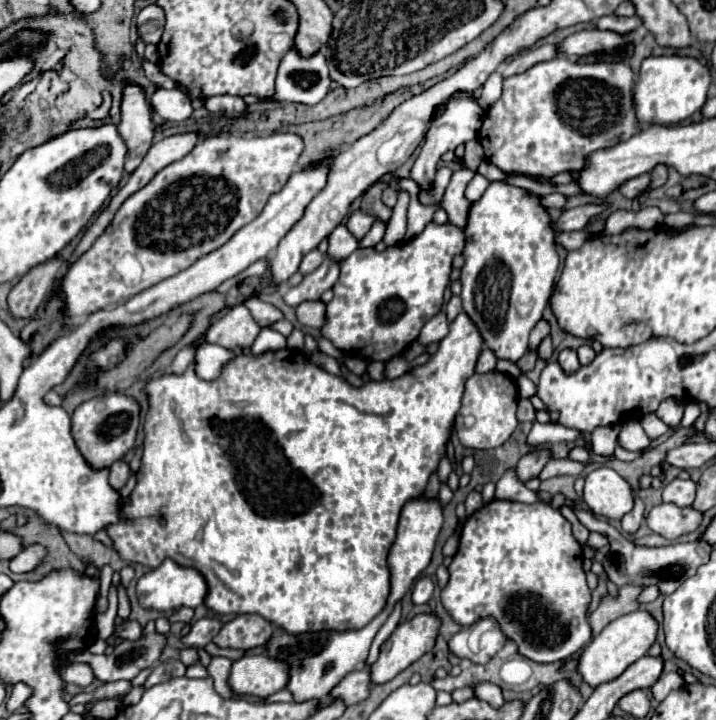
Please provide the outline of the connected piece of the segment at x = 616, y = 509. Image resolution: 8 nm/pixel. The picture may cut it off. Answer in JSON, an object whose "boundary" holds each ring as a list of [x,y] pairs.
{"boundary":[[[608,466],[596,468],[586,476],[582,500],[596,516],[622,518],[634,506],[632,488]]]}

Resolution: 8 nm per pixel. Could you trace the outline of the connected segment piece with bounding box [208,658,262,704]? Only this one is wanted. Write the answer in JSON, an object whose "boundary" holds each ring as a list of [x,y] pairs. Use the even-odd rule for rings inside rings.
{"boundary":[[[212,658],[210,666],[208,666],[208,676],[214,680],[214,688],[218,690],[218,694],[220,694],[222,698],[242,698],[242,700],[252,702],[252,704],[262,702],[262,698],[240,696],[240,694],[234,694],[234,692],[232,692],[230,684],[228,684],[230,668],[232,668],[232,660],[228,660],[228,658]]]}

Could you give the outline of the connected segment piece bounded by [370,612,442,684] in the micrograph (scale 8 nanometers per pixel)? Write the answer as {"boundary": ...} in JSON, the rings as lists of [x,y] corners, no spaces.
{"boundary":[[[418,614],[412,620],[402,622],[392,636],[386,640],[380,650],[380,658],[374,662],[374,666],[370,666],[370,674],[372,674],[372,682],[374,684],[384,684],[388,680],[392,680],[396,674],[400,674],[404,668],[408,668],[410,664],[414,664],[418,658],[422,658],[424,654],[428,654],[438,638],[442,620],[436,614]]]}

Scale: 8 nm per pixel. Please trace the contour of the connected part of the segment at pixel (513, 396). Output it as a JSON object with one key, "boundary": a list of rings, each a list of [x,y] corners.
{"boundary":[[[498,370],[470,376],[462,396],[462,408],[456,416],[456,434],[462,446],[476,450],[490,450],[502,446],[518,426],[516,404],[518,404],[518,386],[514,378]]]}

